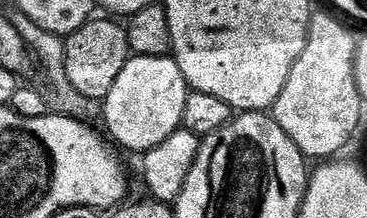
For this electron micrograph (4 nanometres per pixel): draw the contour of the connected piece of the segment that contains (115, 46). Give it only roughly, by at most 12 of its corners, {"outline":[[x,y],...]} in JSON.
{"outline":[[98,16],[65,39],[69,89],[105,100],[132,57]]}

